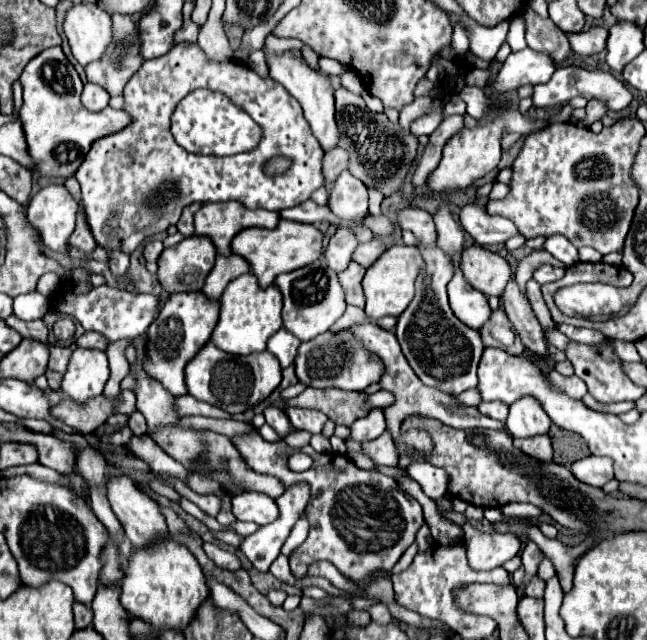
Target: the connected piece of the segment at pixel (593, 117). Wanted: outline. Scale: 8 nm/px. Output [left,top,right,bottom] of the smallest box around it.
[584,100,608,126]

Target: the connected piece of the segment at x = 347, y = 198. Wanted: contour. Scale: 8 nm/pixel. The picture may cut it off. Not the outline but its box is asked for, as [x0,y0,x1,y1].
[328,172,368,222]

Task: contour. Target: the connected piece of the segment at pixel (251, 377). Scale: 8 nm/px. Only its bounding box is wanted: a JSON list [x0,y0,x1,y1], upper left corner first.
[186,340,282,414]

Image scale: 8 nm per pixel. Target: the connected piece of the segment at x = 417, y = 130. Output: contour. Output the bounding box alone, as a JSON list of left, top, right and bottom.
[412,112,442,136]

